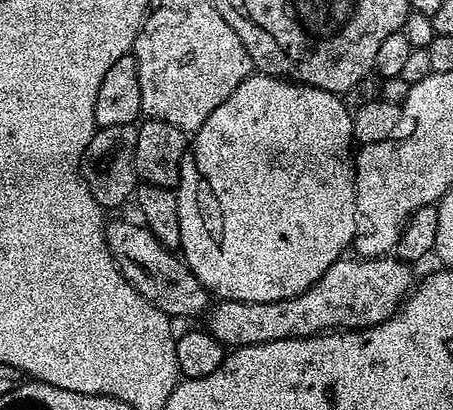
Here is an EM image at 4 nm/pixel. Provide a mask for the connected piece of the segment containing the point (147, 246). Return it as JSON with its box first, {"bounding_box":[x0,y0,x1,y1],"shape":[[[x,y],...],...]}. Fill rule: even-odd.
{"bounding_box":[104,220,210,318],"shape":[[[128,220],[107,221],[104,234],[110,254],[118,270],[146,298],[146,302],[162,310],[169,318],[176,316],[203,317],[209,311],[210,293],[198,282],[196,275],[175,251],[163,248],[154,238],[154,234],[144,227],[143,223],[131,224]]]}

